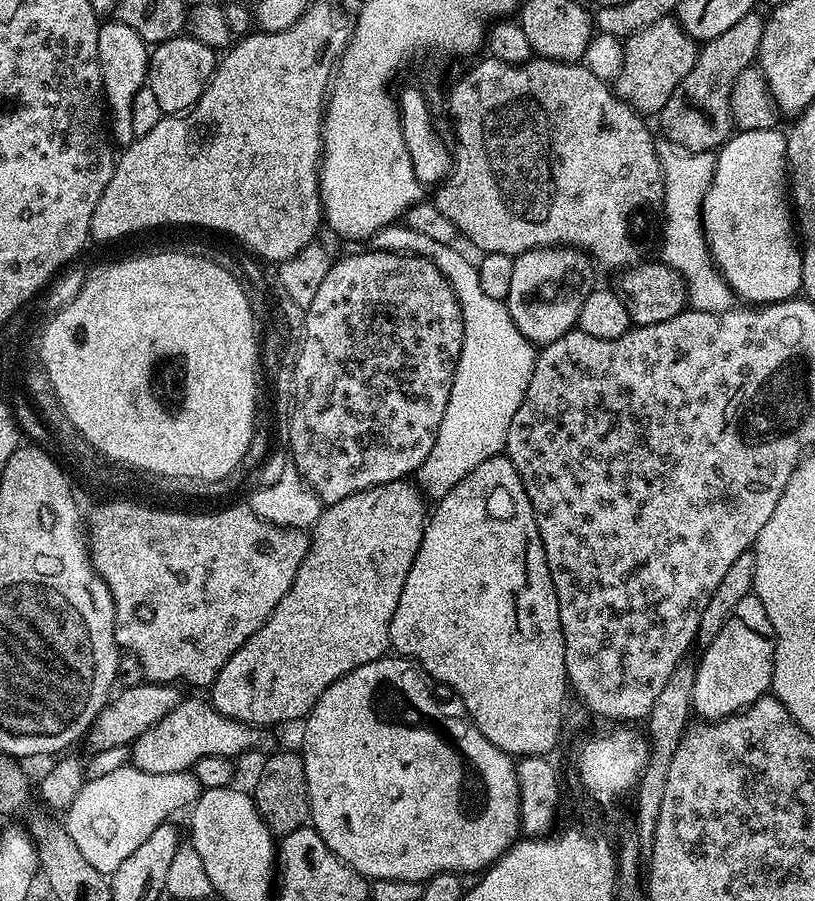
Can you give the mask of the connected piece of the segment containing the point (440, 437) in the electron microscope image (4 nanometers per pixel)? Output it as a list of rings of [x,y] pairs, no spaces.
[[[404,222],[387,224],[371,237],[370,244],[381,252],[407,252],[410,256],[426,256],[434,261],[450,282],[462,310],[462,354],[456,363],[450,402],[446,402],[446,414],[438,426],[430,454],[414,473],[415,483],[438,502],[451,488],[458,486],[474,466],[482,466],[486,458],[505,451],[510,422],[514,414],[518,414],[518,406],[522,406],[534,374],[538,348],[518,330],[514,318],[510,318],[507,303],[484,293],[476,264],[455,252],[452,244],[437,242]]]

